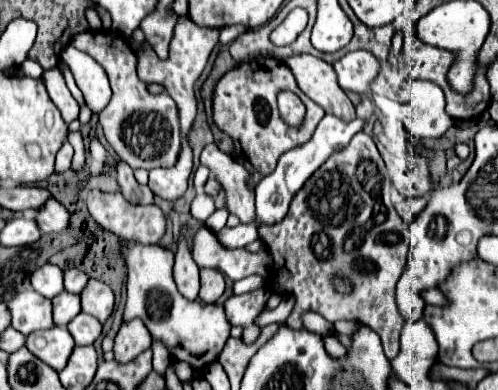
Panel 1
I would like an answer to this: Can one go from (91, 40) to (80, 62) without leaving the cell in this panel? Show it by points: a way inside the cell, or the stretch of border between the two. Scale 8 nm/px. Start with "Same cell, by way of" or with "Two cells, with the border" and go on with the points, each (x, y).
Two cells, with the border (71, 44), (77, 50), (93, 57), (107, 73), (111, 87), (111, 99), (99, 114)

